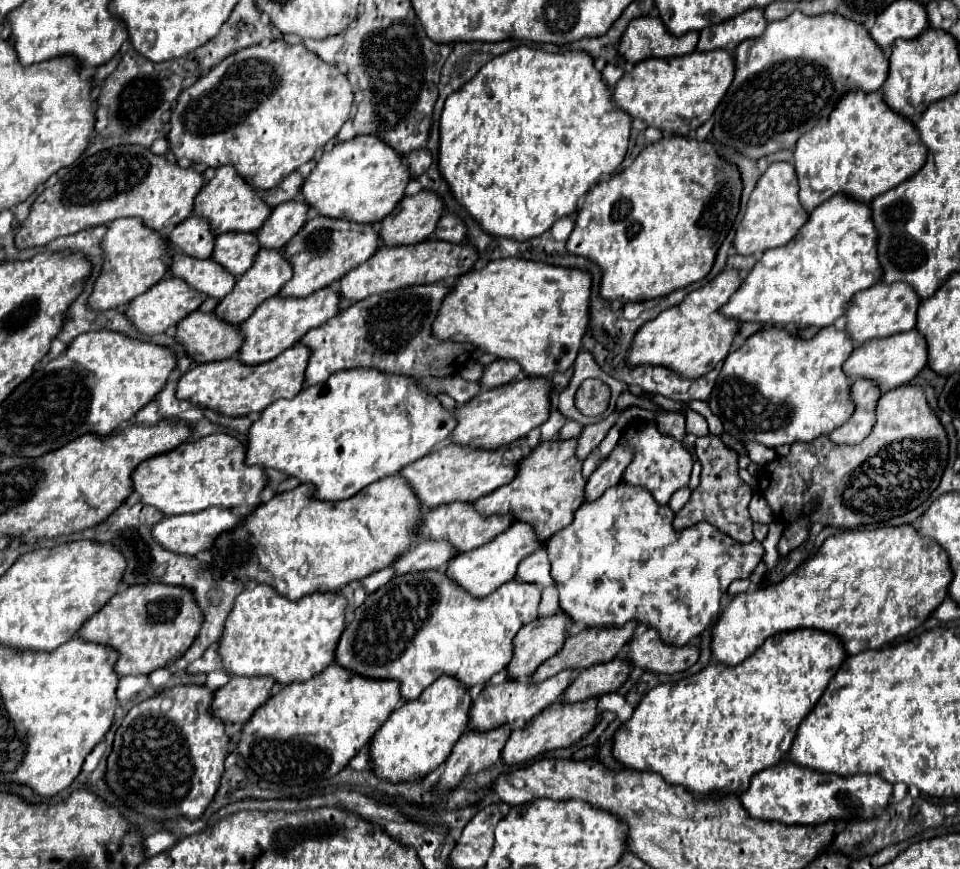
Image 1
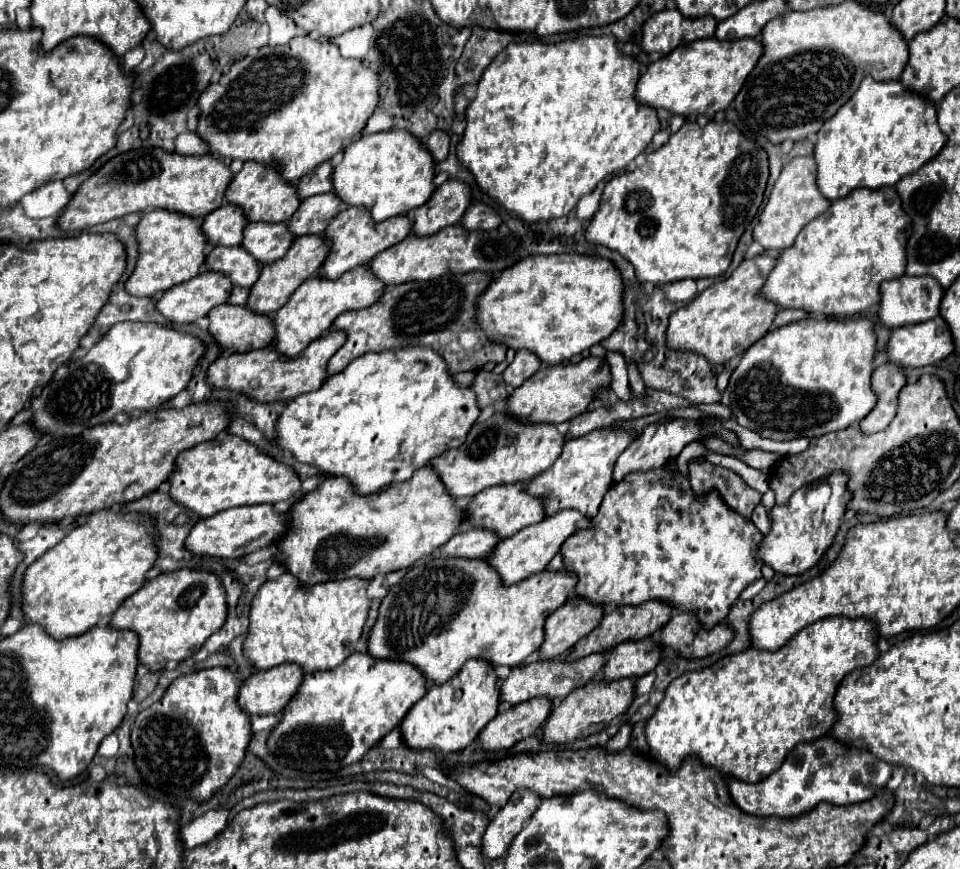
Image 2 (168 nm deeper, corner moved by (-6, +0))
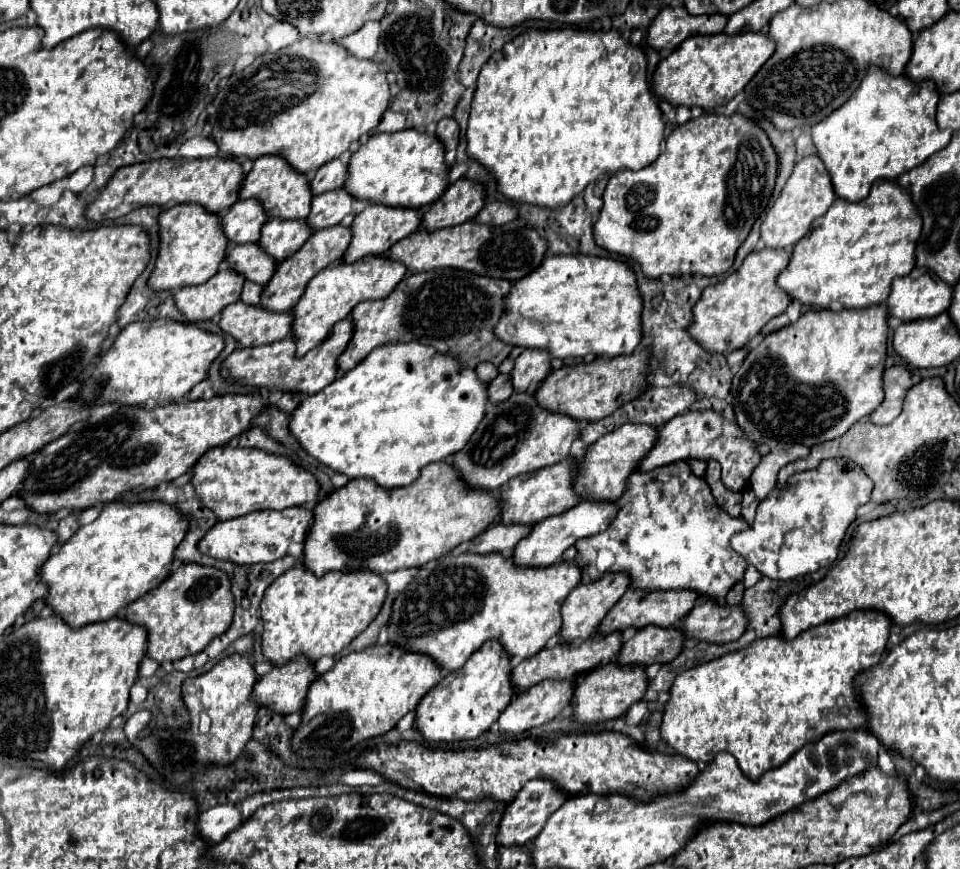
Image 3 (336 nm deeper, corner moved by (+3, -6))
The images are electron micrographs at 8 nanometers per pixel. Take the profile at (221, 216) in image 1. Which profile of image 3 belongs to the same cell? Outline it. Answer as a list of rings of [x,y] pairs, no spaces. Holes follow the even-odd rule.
[[[265,155],[253,161],[253,169],[245,175],[241,189],[239,189],[239,199],[257,199],[267,217],[277,217],[277,219],[305,219],[309,209],[311,209],[311,191],[309,191],[309,181],[305,175],[293,171],[287,163],[283,163],[283,157],[279,155]]]

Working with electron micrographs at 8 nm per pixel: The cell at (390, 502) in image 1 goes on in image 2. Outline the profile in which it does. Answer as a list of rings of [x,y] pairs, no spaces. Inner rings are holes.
[[[432,465],[418,469],[412,481],[404,481],[400,485],[390,485],[380,493],[358,495],[354,485],[346,477],[328,477],[320,483],[320,487],[312,493],[306,493],[292,507],[292,525],[284,539],[280,539],[278,549],[282,557],[282,565],[286,571],[292,571],[302,583],[316,585],[330,579],[372,579],[378,573],[384,575],[396,569],[408,569],[418,559],[430,555],[440,545],[448,543],[450,537],[458,533],[460,523],[466,521],[466,511],[460,509],[454,497],[448,495],[444,483]]]

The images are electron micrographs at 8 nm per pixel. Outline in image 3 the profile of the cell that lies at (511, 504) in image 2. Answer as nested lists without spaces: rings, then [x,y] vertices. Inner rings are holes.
[[[563,461],[551,467],[543,467],[539,471],[527,473],[527,475],[519,475],[515,479],[511,479],[501,491],[499,491],[499,507],[501,507],[501,517],[499,521],[503,525],[535,525],[539,521],[543,521],[549,515],[557,515],[563,513],[567,509],[571,509],[573,505],[577,505],[581,499],[575,495],[573,487],[571,487],[571,463]]]

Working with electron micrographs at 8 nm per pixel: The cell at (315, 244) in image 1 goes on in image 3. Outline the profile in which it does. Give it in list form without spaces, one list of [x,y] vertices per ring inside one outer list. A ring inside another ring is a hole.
[[[367,205],[353,219],[353,225],[351,225],[353,237],[351,237],[351,243],[343,255],[343,261],[355,263],[369,255],[385,255],[393,243],[415,233],[419,229],[419,223],[421,223],[421,215],[415,209],[393,209],[393,207],[385,207],[385,205]]]

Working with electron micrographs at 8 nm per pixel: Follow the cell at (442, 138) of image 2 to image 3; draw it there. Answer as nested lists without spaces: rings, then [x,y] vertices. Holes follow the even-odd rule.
[[[443,119],[437,123],[435,135],[437,135],[437,139],[441,139],[445,151],[451,151],[459,143],[459,125],[453,119]]]

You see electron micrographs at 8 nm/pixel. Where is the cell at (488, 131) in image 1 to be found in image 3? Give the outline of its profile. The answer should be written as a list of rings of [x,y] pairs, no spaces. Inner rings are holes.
[[[531,29],[531,31],[515,37],[513,41],[509,41],[503,49],[495,51],[489,57],[489,61],[483,65],[479,79],[477,79],[477,89],[473,95],[471,111],[469,111],[467,155],[469,155],[469,159],[483,165],[495,177],[497,191],[503,197],[507,197],[513,203],[531,203],[531,205],[539,205],[545,209],[557,209],[557,207],[567,205],[575,195],[583,193],[583,189],[589,183],[595,183],[601,173],[617,173],[621,167],[643,169],[659,157],[661,143],[665,139],[665,135],[663,135],[665,123],[661,119],[657,97],[649,89],[645,69],[647,69],[647,59],[645,59],[643,49],[631,45],[629,41],[623,41],[617,31],[599,31],[599,33],[585,31],[583,33],[583,31],[575,31],[575,29],[557,29],[557,31],[545,33],[545,31]]]

